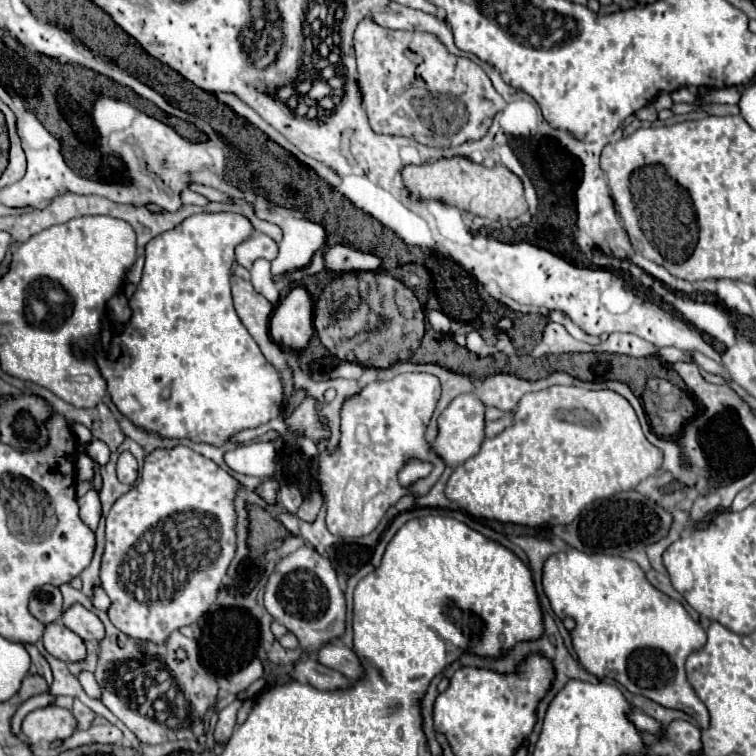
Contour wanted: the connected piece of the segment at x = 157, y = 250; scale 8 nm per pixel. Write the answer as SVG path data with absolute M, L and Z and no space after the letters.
M200 213L146 245L142 283L130 299L132 321L122 335L112 339L108 353L98 345L96 359L112 401L134 425L162 437L224 445L230 435L260 427L282 413L280 375L242 325L230 293L234 247L248 239L250 233L250 221L238 213Z

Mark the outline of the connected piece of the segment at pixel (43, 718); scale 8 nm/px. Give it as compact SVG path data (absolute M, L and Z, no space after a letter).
M54 705L30 711L24 717L24 735L30 739L30 743L36 745L66 739L74 733L74 729L76 729L74 715L68 709Z

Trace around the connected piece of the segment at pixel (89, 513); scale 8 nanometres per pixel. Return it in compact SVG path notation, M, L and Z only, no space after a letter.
M90 489L84 497L78 499L78 503L80 503L82 521L90 523L90 527L96 527L98 519L100 519L100 499L98 499L98 493L94 489Z

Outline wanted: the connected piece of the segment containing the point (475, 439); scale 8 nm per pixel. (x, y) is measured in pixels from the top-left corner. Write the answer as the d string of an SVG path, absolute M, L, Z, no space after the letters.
M458 395L438 417L438 437L430 449L444 461L446 467L458 467L478 453L484 439L484 403L474 395Z

